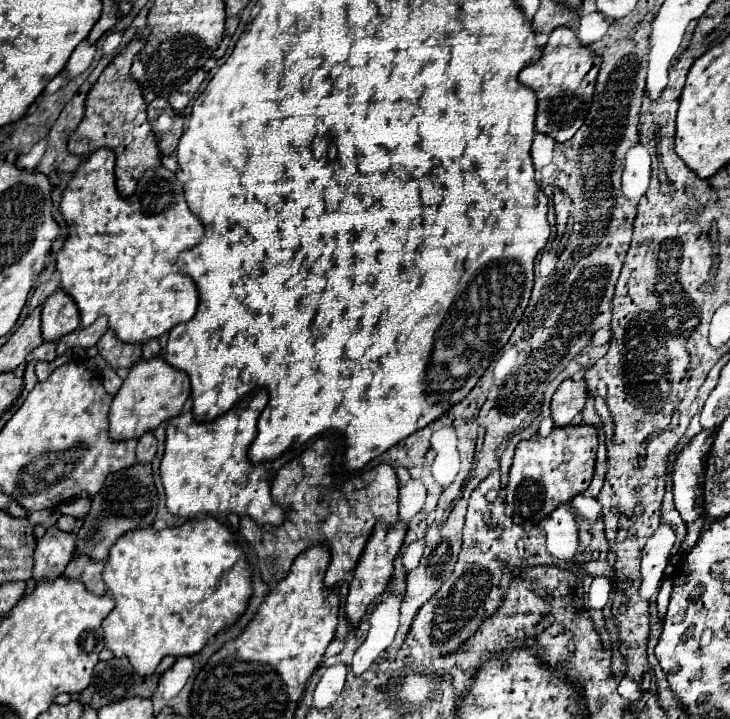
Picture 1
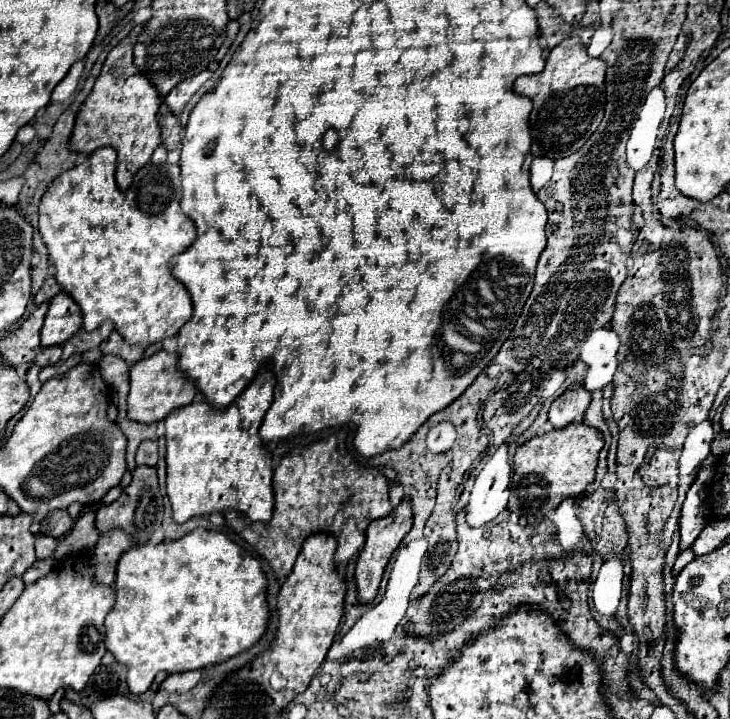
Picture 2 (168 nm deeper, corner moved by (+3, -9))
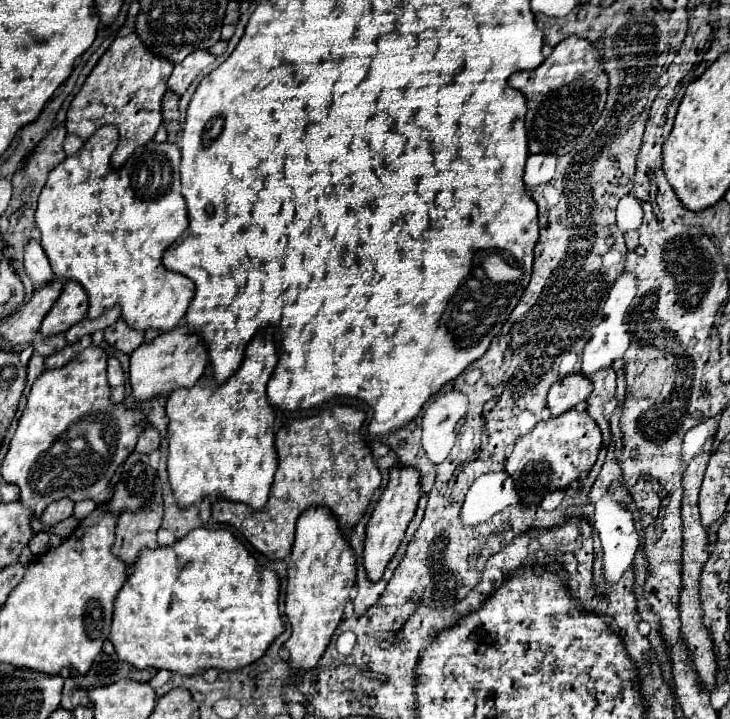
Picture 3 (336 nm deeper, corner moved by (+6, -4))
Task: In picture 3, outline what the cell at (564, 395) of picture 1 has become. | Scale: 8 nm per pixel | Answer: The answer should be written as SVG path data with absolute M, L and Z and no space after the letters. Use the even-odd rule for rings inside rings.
M582 373L568 375L554 387L550 387L548 409L552 415L562 415L574 409L578 403L586 401L590 393L592 393L592 383L588 377L582 377Z

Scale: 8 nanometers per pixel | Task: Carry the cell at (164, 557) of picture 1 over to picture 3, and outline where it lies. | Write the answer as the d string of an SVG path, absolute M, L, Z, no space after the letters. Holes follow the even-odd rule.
M194 529L170 547L142 549L122 585L112 615L110 641L116 655L136 669L168 669L180 675L204 673L208 667L234 671L264 653L272 639L284 631L278 611L278 575L258 565L248 549L226 529Z

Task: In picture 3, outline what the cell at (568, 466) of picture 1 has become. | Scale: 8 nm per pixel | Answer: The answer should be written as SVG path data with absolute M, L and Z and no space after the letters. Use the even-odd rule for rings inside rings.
M572 409L558 417L550 417L548 421L540 421L528 435L522 435L506 459L506 471L514 479L520 501L528 507L536 507L544 495L558 489L564 491L570 483L588 473L596 463L600 447L602 435L596 421L586 411L578 413Z

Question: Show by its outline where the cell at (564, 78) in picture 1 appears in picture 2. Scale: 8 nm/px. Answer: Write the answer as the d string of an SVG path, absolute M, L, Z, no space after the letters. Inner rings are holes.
M569 36L551 50L543 72L515 80L513 90L533 100L529 122L533 156L559 160L571 156L589 140L605 112L605 70L607 64L601 58L587 56L587 46L579 36Z

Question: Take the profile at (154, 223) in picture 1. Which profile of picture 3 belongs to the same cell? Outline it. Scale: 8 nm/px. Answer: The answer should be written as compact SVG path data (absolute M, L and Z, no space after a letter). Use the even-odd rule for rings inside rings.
M104 125L90 137L78 155L66 157L56 165L38 197L36 227L42 233L42 249L46 251L52 271L58 277L78 281L88 293L88 317L96 319L114 305L122 309L122 319L136 331L158 329L172 331L184 317L194 299L194 283L162 265L164 251L186 231L188 211L180 195L180 149L174 143L156 143L140 147L122 169L110 169L106 143L112 143L112 127Z

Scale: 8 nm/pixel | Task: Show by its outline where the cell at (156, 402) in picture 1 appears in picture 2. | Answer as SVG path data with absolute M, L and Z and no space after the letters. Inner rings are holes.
M157 352L149 358L141 358L141 362L135 362L131 366L131 390L129 390L129 412L127 416L141 424L151 424L163 420L169 412L175 408L187 406L193 402L197 394L197 386L191 378L185 378L183 372L179 372L179 354L177 352Z

